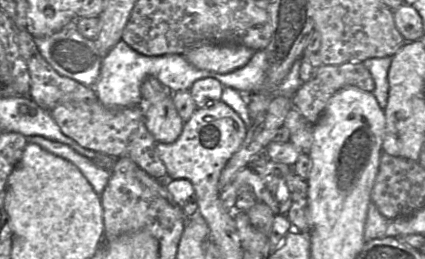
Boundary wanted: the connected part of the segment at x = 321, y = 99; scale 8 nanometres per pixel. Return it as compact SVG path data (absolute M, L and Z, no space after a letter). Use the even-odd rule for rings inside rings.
M362 62L321 65L316 74L292 96L292 106L314 125L324 113L329 99L346 86L373 92L375 84Z

